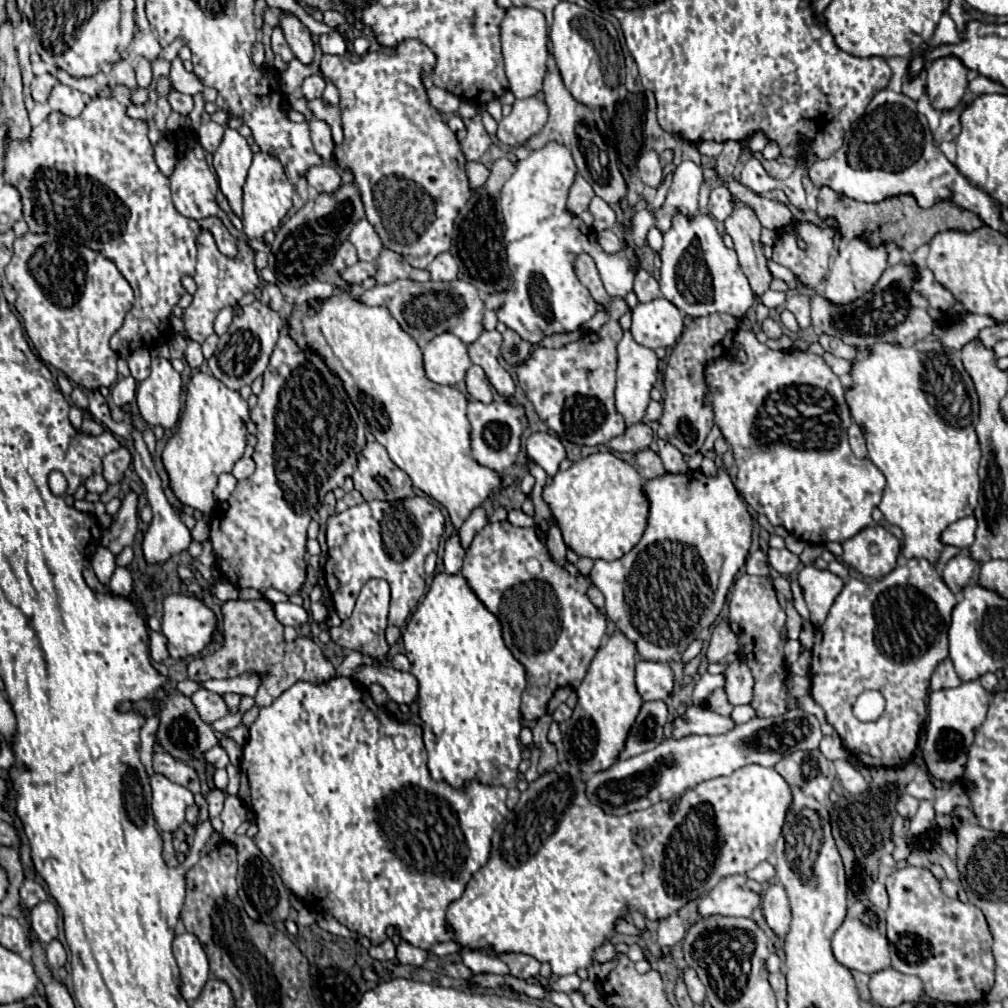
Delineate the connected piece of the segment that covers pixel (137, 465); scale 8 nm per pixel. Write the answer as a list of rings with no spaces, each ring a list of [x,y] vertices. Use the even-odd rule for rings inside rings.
[[[98,389],[86,391],[86,395],[88,395],[88,401],[90,401],[88,409],[90,409],[90,413],[92,413],[92,417],[94,417],[96,421],[108,425],[108,429],[110,429],[114,435],[120,435],[120,437],[124,437],[124,439],[132,439],[132,441],[134,441],[134,447],[130,449],[130,451],[132,451],[132,457],[134,457],[134,469],[136,469],[138,477],[142,479],[142,483],[144,483],[144,487],[146,487],[146,497],[148,497],[148,503],[150,503],[152,515],[154,515],[154,517],[152,517],[152,523],[150,523],[150,527],[148,527],[148,531],[146,531],[146,535],[144,535],[144,543],[142,543],[146,561],[148,561],[148,563],[162,563],[162,561],[170,559],[172,555],[178,555],[178,553],[186,551],[188,545],[192,543],[190,529],[184,525],[184,521],[180,519],[178,511],[174,511],[174,507],[168,503],[166,495],[162,493],[162,481],[160,481],[156,469],[154,469],[154,467],[148,467],[148,469],[146,469],[146,459],[152,459],[152,457],[150,457],[150,453],[148,453],[148,449],[146,449],[146,443],[144,443],[142,435],[132,427],[130,413],[126,413],[126,419],[124,419],[122,423],[116,423],[116,421],[112,421],[110,409],[108,409],[106,403],[94,403],[94,397],[102,397]]]

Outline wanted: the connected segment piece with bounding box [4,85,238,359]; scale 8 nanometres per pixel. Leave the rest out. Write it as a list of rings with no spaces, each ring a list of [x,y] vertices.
[[[122,85],[112,87],[112,97],[92,99],[78,117],[66,117],[58,111],[50,113],[40,125],[33,127],[30,137],[25,141],[11,141],[4,154],[4,178],[10,179],[16,172],[16,187],[22,193],[24,219],[30,231],[50,233],[68,237],[82,243],[116,263],[118,271],[132,285],[136,301],[132,311],[126,315],[126,325],[112,337],[110,347],[126,359],[132,351],[140,347],[150,347],[168,337],[172,329],[172,309],[186,293],[180,279],[182,275],[194,275],[197,249],[196,237],[202,227],[208,229],[218,249],[234,259],[238,253],[238,241],[222,225],[218,217],[206,217],[195,221],[182,217],[170,197],[168,177],[162,175],[154,161],[152,143],[148,141],[148,125],[140,119],[130,119],[126,107],[130,105],[130,89]]]

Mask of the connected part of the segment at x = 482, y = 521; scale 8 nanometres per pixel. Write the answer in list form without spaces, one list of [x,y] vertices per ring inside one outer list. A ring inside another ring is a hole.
[[[476,507],[470,517],[464,521],[464,525],[460,527],[460,539],[462,539],[462,547],[468,549],[468,545],[472,543],[474,535],[488,523],[488,515],[484,511],[484,507]]]

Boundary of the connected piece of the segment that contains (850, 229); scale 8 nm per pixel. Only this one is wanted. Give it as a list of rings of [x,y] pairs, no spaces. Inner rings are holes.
[[[820,187],[816,211],[822,219],[836,217],[838,225],[840,225],[840,233],[844,237],[852,239],[852,237],[860,235],[860,237],[872,237],[878,243],[894,241],[900,249],[904,249],[908,253],[914,253],[924,243],[930,243],[930,239],[938,231],[944,231],[944,229],[972,231],[972,229],[978,229],[980,225],[984,225],[978,215],[958,207],[950,199],[942,199],[936,205],[932,205],[930,209],[922,209],[912,195],[896,195],[896,197],[884,199],[880,203],[858,203],[854,199],[848,199],[846,195],[832,191],[830,187]]]

